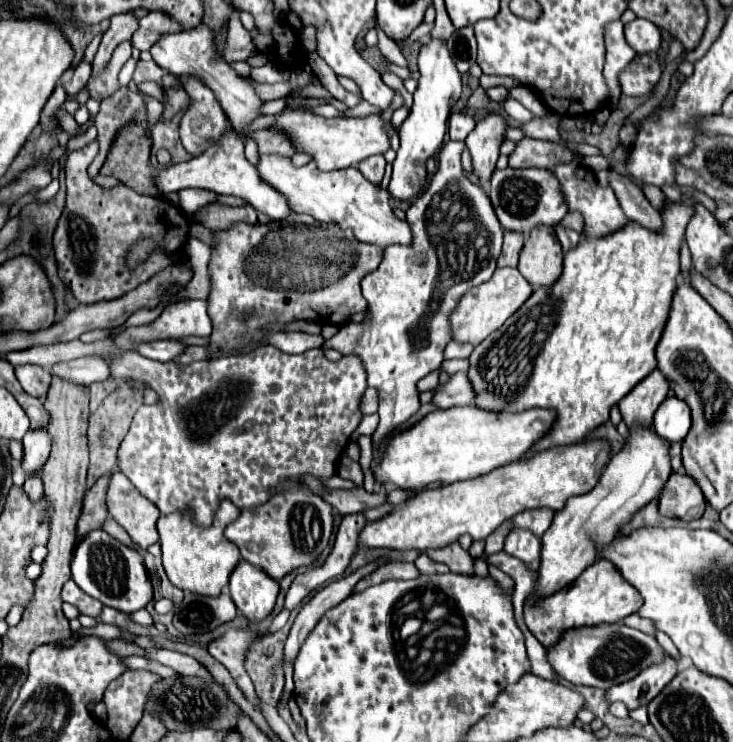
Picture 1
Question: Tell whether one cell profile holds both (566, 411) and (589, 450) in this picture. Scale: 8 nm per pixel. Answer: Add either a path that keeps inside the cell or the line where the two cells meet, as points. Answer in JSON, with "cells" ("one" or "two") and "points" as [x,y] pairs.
{"cells":"two","points":[[522,459],[526,460],[527,458],[531,458],[531,456],[535,456],[537,452],[543,450],[550,450],[554,447],[577,445],[589,438]]}

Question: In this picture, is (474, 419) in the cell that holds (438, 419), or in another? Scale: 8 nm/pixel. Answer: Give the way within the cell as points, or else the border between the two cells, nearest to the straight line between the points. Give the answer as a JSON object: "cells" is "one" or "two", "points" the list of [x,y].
{"cells":"one","points":[[456,416]]}

